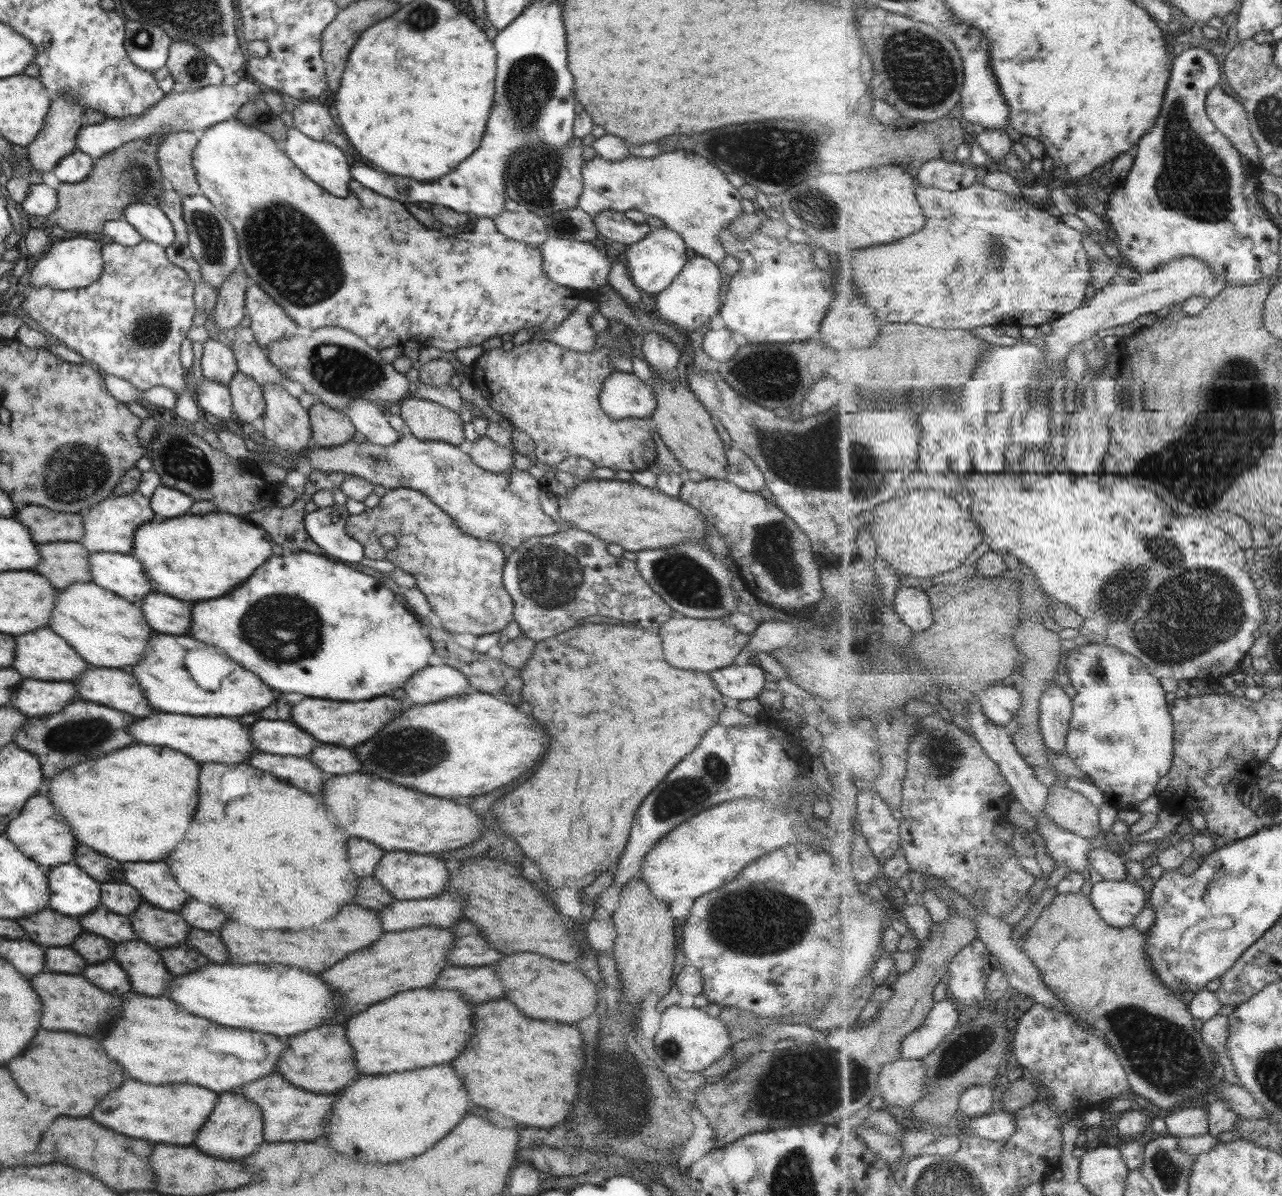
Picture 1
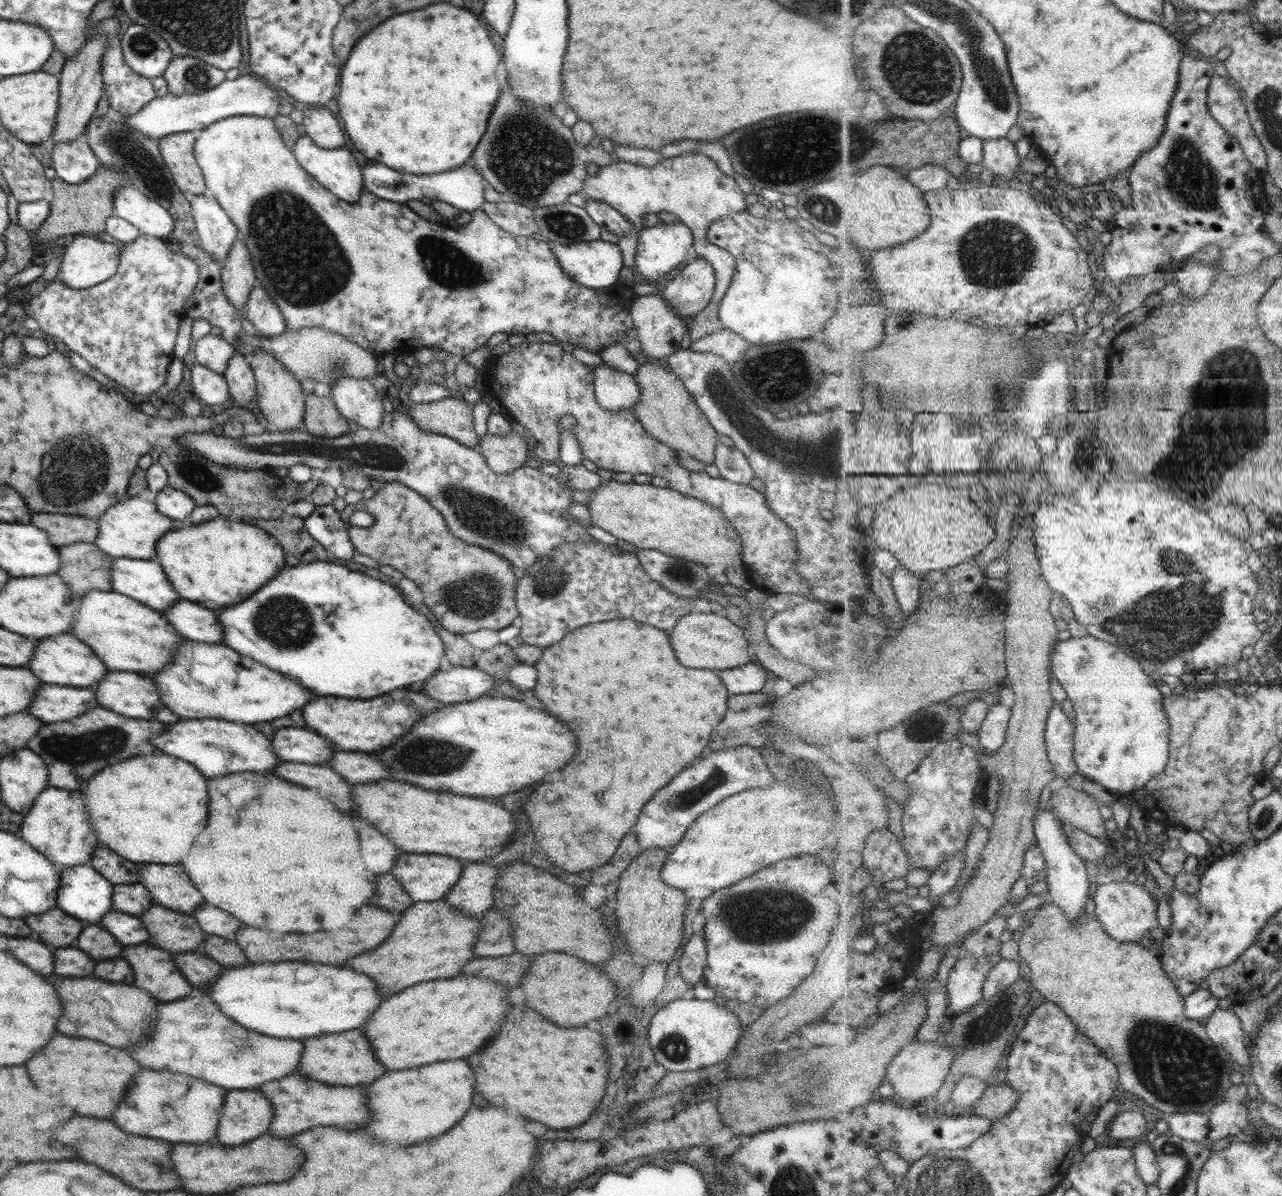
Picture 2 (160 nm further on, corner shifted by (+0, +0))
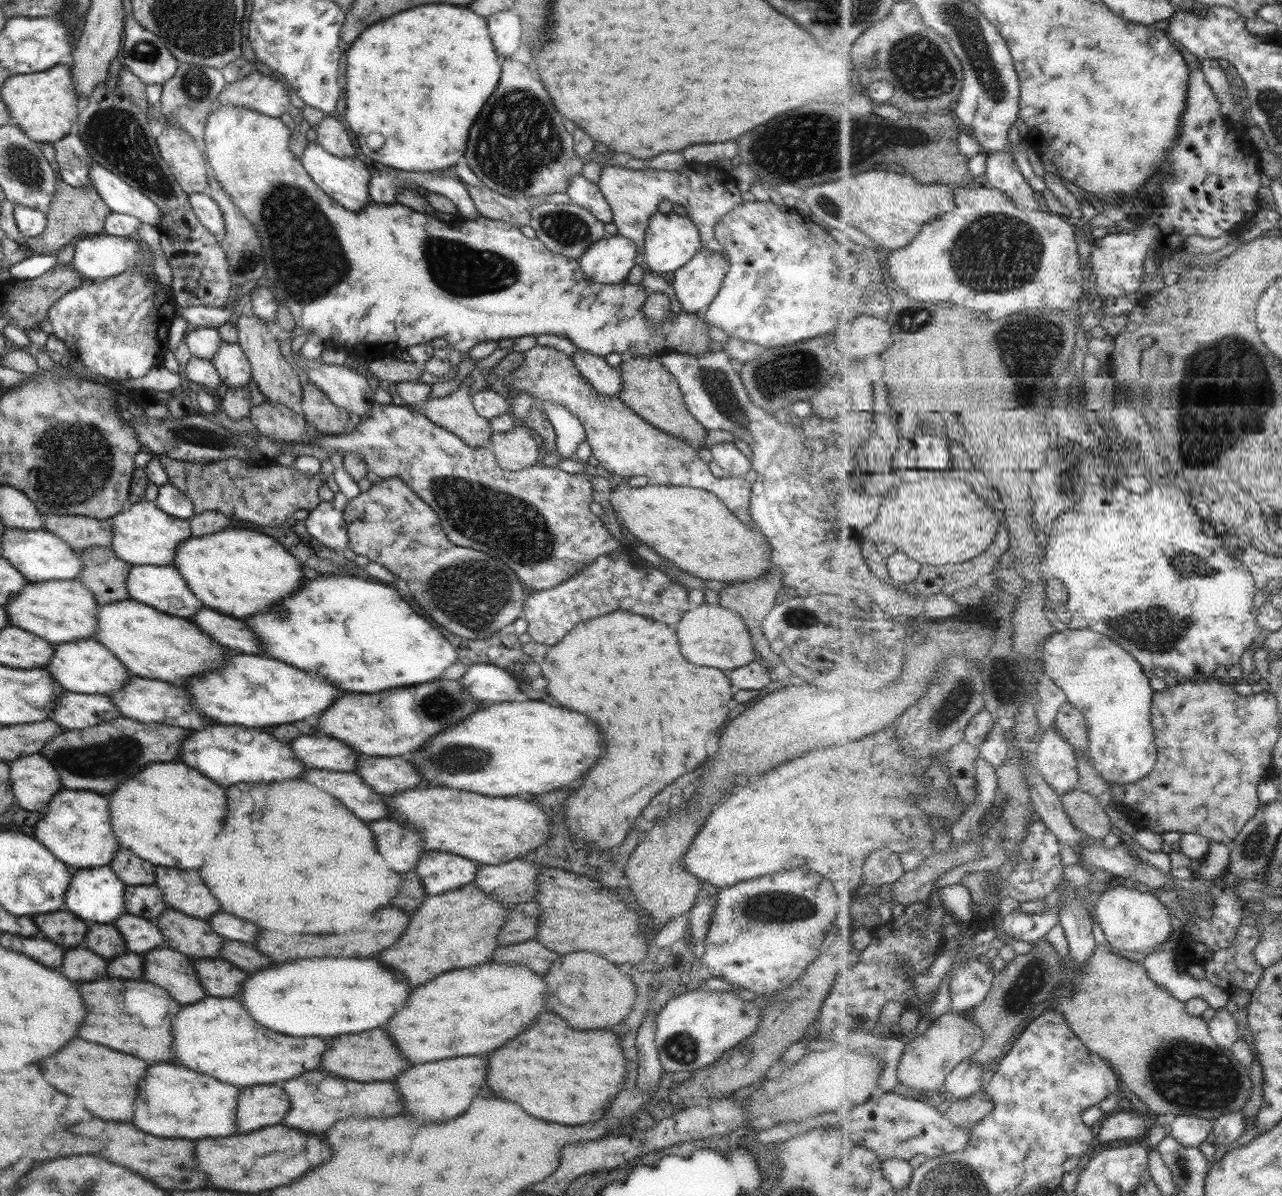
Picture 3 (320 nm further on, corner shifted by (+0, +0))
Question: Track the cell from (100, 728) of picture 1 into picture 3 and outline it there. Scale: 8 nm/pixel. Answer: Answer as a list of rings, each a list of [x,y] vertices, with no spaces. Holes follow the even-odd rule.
[[[118,716],[111,722],[102,722],[97,726],[88,726],[81,730],[66,730],[48,740],[40,753],[58,770],[63,789],[86,790],[97,794],[111,794],[115,788],[135,776],[141,768],[151,762],[174,762],[178,758],[181,743],[191,734],[190,730],[181,730],[177,726],[147,724]]]

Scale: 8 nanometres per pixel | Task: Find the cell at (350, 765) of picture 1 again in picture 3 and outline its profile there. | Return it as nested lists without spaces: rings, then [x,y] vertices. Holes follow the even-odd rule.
[[[361,758],[357,762],[357,774],[376,793],[385,797],[422,786],[420,772],[401,758]]]

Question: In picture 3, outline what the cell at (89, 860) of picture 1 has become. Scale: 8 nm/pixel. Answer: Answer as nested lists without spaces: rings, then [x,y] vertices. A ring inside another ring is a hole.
[[[118,850],[114,859],[108,864],[124,886],[139,886],[154,884],[155,866],[143,862],[133,856],[129,850]]]

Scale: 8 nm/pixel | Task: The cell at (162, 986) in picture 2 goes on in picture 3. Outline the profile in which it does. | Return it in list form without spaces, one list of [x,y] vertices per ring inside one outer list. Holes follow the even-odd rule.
[[[167,946],[154,948],[143,953],[142,957],[143,980],[166,990],[177,1004],[191,1005],[206,998],[194,969],[194,959]]]

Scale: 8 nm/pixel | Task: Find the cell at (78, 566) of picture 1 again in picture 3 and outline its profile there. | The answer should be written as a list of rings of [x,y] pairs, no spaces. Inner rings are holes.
[[[89,547],[78,555],[82,569],[76,580],[91,591],[99,605],[129,598],[125,578],[132,565],[114,556],[109,547]]]

